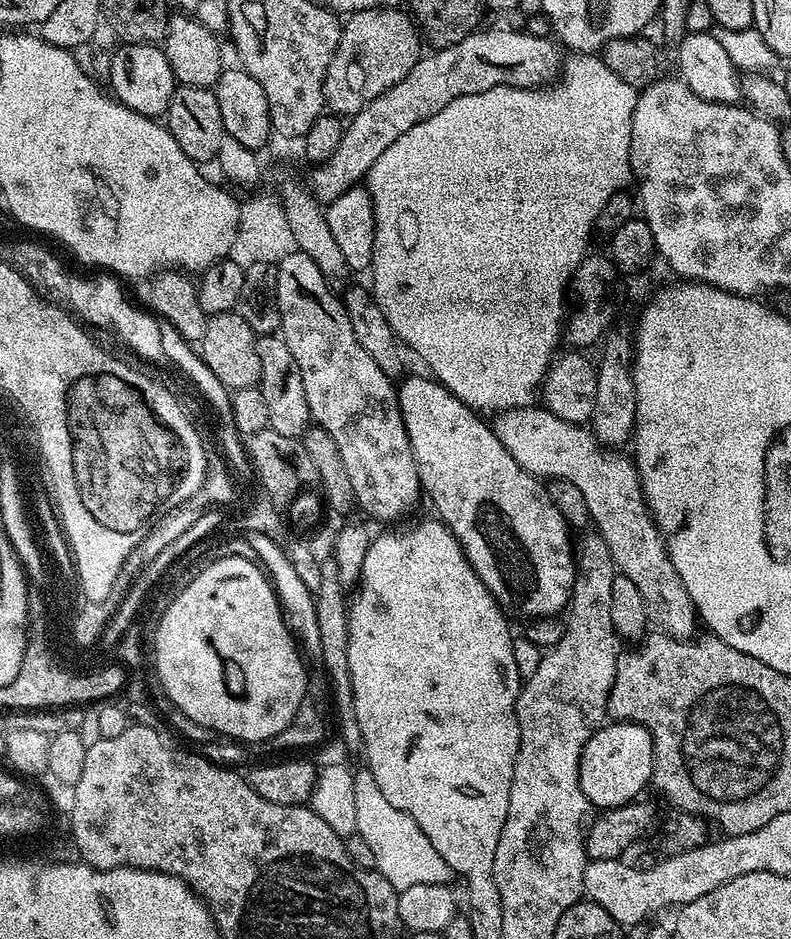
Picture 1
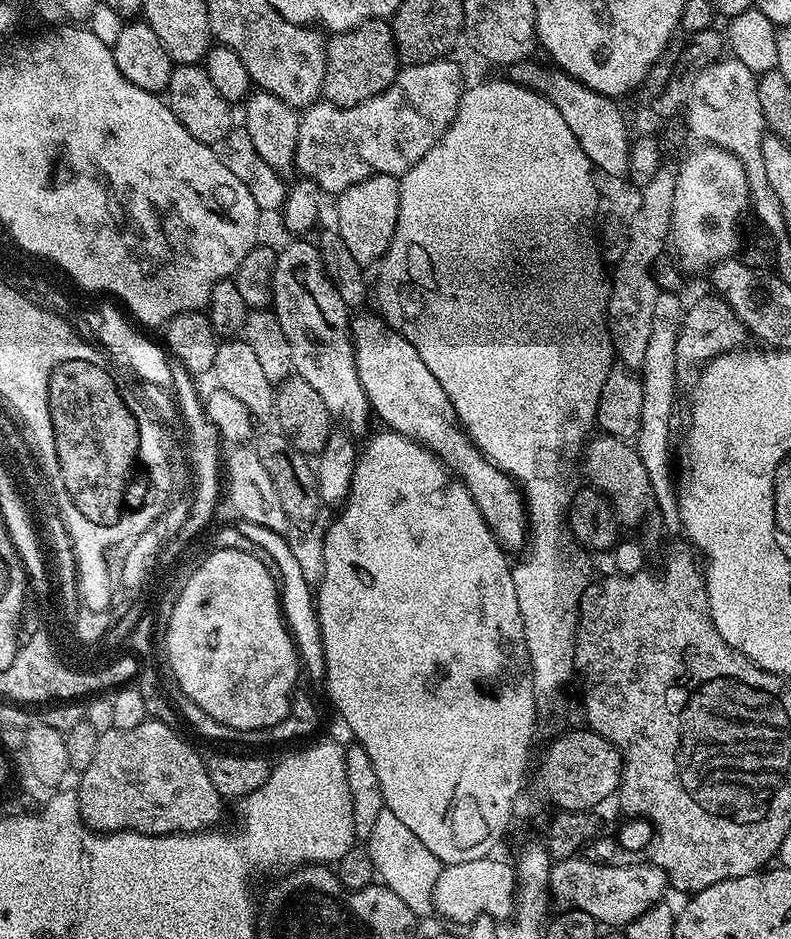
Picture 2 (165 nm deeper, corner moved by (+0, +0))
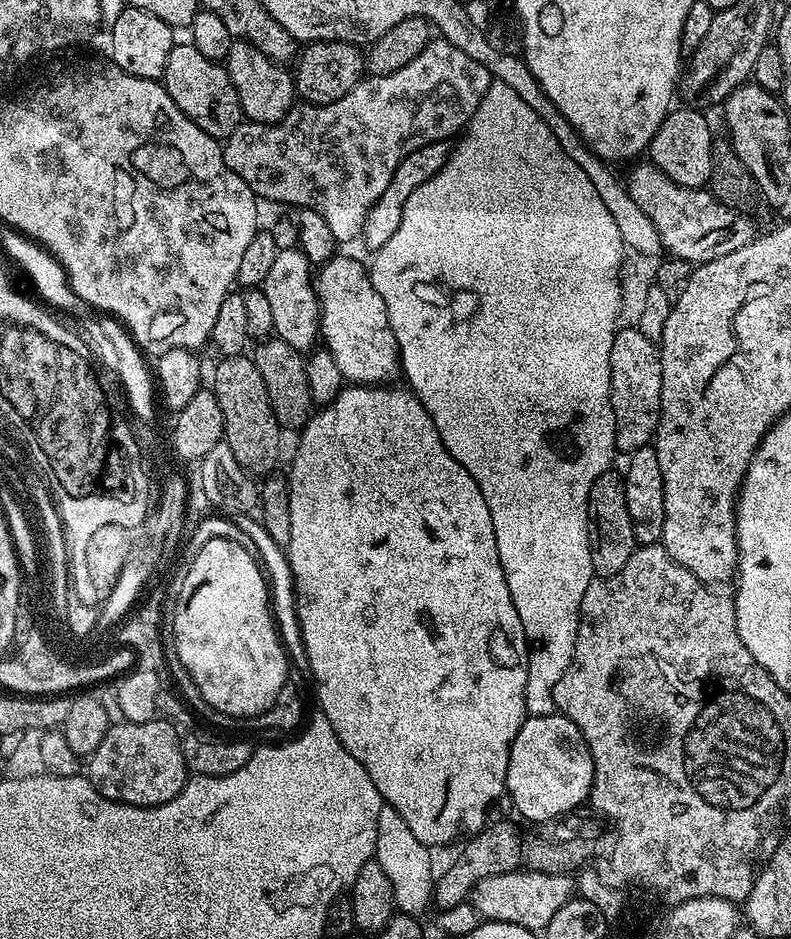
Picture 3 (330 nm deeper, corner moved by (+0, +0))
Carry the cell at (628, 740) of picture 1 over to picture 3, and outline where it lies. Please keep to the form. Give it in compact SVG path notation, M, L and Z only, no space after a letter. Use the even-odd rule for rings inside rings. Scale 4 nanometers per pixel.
M563 714L528 716L522 722L510 746L510 762L506 770L507 799L512 799L516 812L544 824L563 812L572 812L592 794L594 762L582 738L582 730Z

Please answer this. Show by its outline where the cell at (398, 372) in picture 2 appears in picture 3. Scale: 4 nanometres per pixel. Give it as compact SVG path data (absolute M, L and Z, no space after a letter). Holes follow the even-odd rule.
M337 254L319 265L314 283L316 296L320 299L320 336L328 352L334 354L334 362L338 362L338 370L342 370L345 381L356 386L391 385L395 381L392 379L399 377L402 372L400 347L386 318L386 302L382 302L378 290L374 290L368 268L360 265L352 256Z

